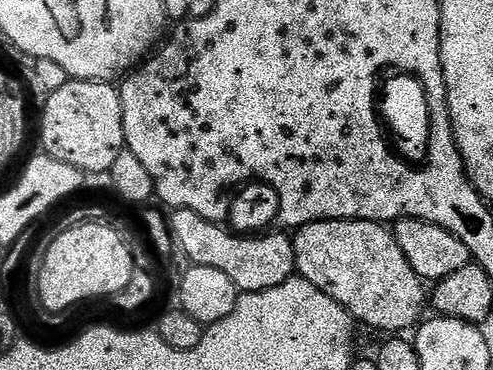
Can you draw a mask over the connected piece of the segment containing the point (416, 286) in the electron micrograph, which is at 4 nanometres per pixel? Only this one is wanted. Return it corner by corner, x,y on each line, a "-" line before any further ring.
314,221
298,230
294,234
293,240
295,242
295,267
298,276
305,278
309,283
313,283
313,287
317,287
317,291
329,295
337,304
345,307
356,322
362,323
364,321
369,328
380,329
381,332
387,333
383,335
399,335
404,332
402,329
410,329
411,331
420,324
421,318
424,316
424,314
422,315
423,308
426,305
428,308
429,305
428,286
423,278
417,275
417,271
413,271
413,267
409,267
409,259
405,259
405,254
401,251
401,247
397,247
397,239
394,232
386,224
378,221

